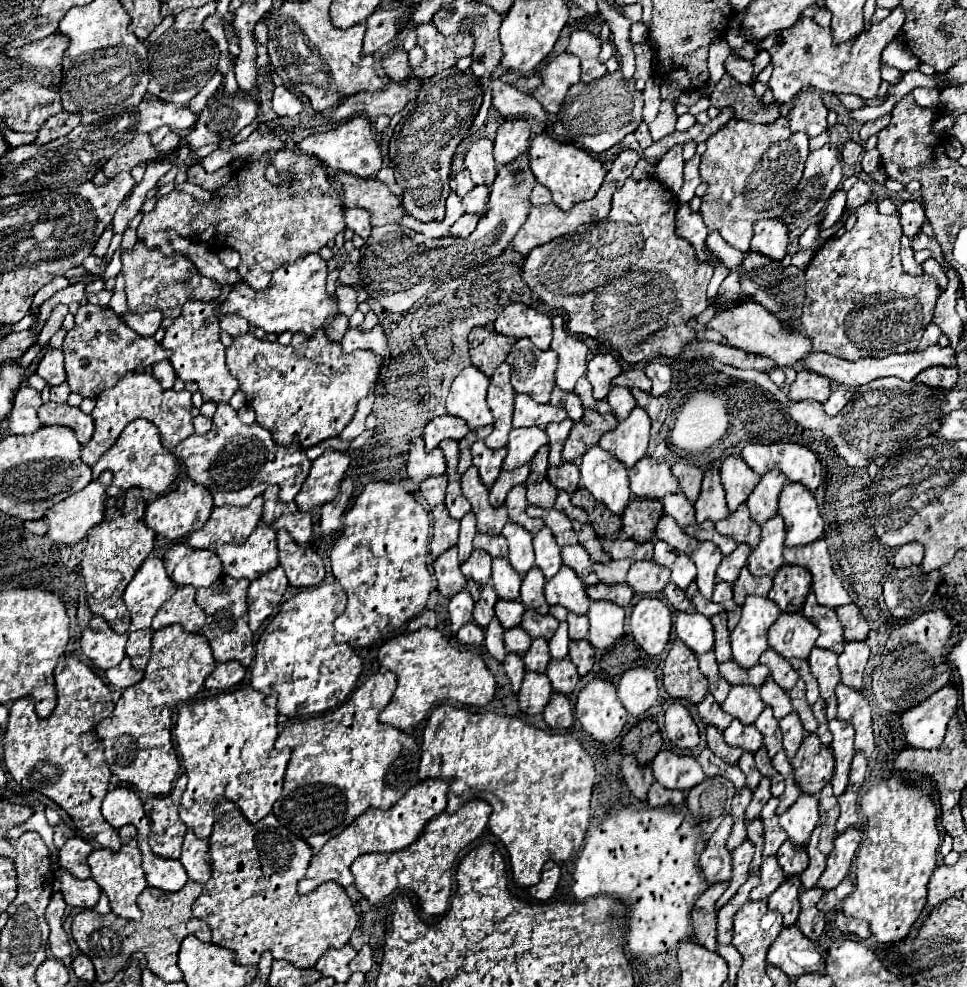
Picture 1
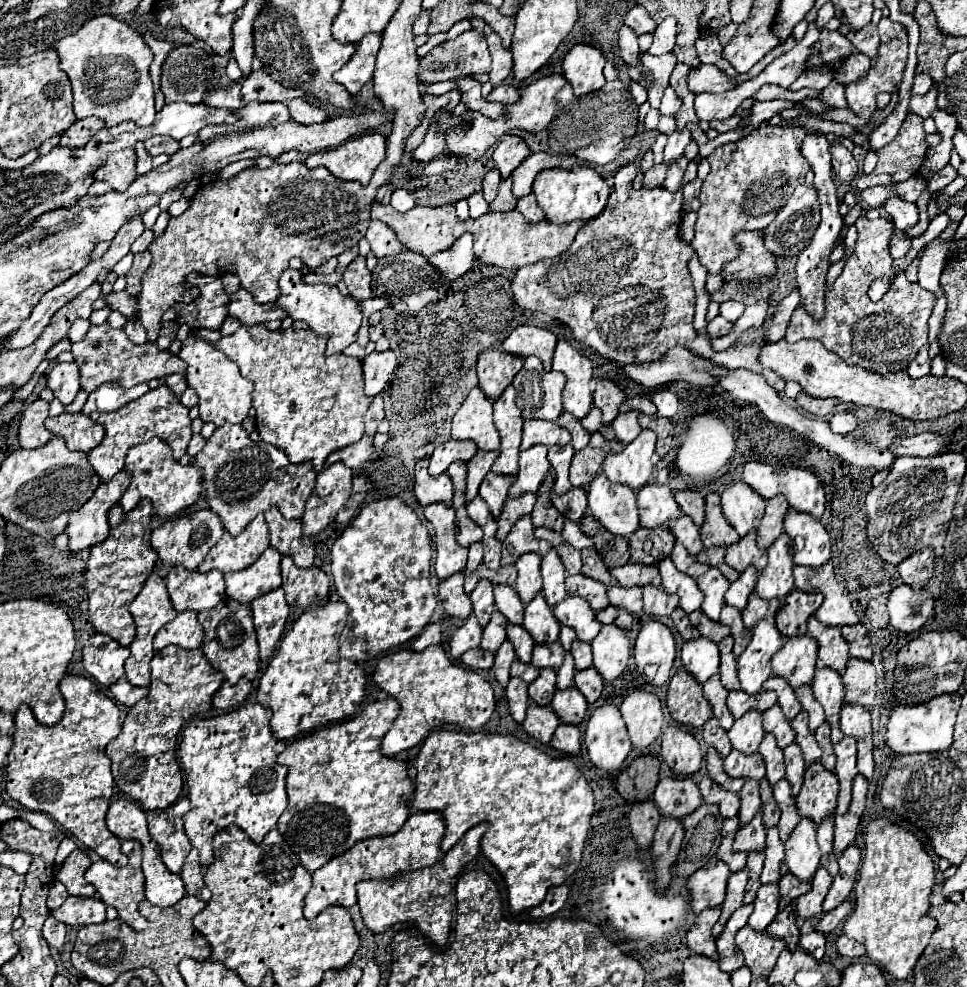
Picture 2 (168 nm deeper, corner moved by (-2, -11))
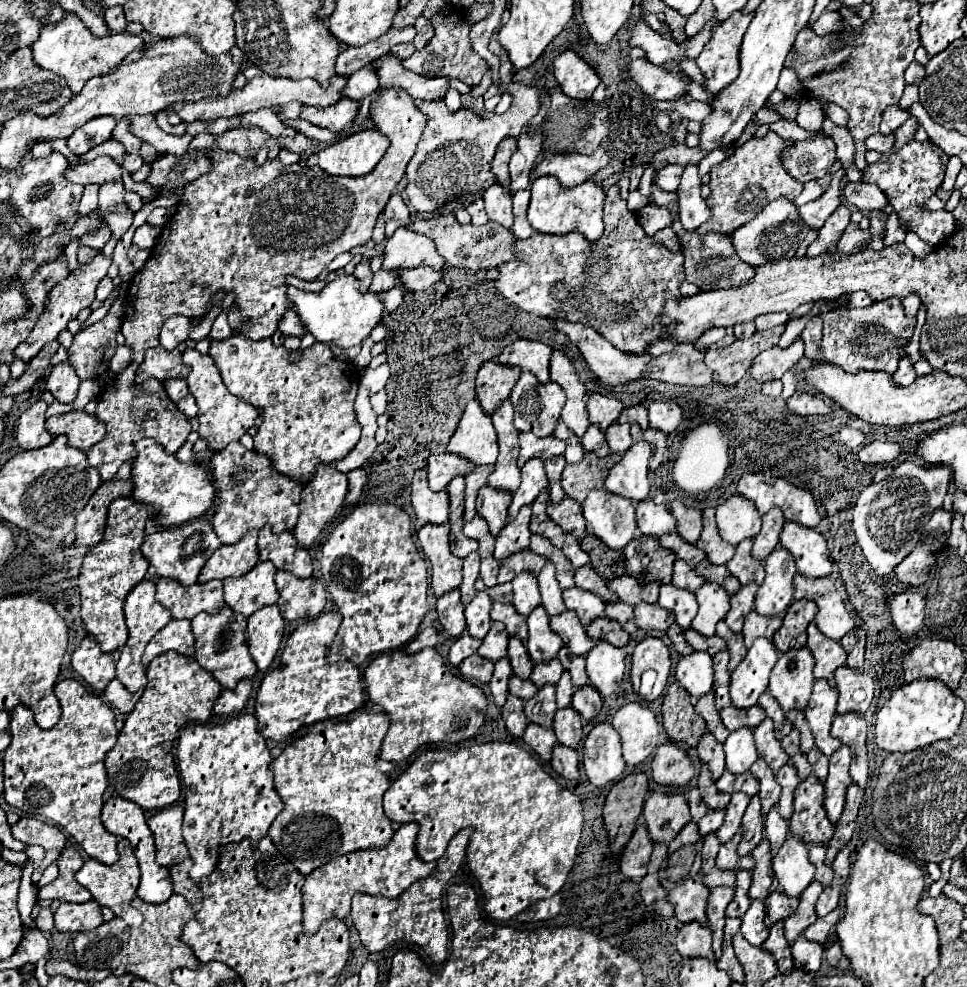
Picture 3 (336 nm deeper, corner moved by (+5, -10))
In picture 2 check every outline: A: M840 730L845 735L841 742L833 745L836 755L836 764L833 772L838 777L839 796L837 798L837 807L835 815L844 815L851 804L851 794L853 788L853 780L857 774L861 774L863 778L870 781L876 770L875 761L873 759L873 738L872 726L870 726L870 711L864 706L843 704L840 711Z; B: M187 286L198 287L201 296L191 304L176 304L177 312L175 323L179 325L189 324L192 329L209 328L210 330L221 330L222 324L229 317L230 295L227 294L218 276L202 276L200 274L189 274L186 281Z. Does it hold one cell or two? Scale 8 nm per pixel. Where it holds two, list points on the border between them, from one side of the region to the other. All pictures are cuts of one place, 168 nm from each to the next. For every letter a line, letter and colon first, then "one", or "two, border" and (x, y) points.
A: two, border (845, 736), (849, 735), (856, 739), (856, 768), (859, 773)
B: one

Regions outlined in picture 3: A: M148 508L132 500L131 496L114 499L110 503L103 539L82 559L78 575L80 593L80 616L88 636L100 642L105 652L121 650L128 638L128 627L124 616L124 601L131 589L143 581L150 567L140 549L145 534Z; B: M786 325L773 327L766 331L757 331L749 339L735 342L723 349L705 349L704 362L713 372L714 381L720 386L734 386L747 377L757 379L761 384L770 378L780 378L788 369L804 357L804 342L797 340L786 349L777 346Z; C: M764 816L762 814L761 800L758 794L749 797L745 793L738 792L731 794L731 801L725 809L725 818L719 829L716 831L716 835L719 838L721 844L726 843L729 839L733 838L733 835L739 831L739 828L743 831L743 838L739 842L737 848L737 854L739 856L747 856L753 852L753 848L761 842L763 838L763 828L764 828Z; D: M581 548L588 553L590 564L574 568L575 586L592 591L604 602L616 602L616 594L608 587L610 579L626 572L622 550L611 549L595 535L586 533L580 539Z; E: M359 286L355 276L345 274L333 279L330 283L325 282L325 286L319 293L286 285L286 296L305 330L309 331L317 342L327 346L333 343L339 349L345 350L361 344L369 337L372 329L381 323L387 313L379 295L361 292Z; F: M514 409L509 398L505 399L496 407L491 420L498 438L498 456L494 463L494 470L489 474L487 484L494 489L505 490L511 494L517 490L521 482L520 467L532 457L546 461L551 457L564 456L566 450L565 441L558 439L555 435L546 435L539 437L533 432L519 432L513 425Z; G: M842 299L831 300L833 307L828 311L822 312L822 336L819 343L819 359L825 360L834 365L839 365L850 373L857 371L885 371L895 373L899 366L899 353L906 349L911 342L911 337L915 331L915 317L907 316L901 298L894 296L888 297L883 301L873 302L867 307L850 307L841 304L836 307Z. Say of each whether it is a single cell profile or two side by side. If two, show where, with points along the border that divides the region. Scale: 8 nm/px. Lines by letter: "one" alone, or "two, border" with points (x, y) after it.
A: one
B: two, border (776, 346), (766, 348), (750, 363), (747, 369), (747, 376)
C: two, border (750, 797), (741, 817), (740, 828)
D: two, border (590, 563), (598, 573), (607, 582)
E: one
F: two, border (520, 432), (518, 436), (519, 450), (516, 458), (516, 464), (519, 467)
G: one

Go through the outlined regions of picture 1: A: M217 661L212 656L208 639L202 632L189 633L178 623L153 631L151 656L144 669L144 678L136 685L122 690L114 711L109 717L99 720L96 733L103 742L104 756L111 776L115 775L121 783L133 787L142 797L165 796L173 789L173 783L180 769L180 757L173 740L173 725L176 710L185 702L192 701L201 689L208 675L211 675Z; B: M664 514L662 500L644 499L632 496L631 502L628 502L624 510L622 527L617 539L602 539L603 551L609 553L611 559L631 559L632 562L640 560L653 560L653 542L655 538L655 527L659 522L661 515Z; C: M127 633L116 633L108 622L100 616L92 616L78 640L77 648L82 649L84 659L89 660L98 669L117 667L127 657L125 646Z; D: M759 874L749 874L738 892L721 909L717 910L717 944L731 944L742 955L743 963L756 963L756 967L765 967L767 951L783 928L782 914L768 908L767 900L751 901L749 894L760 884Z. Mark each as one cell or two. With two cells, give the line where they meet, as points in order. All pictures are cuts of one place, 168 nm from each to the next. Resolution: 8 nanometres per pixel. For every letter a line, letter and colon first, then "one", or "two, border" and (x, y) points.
A: one
B: two, border (618, 537), (633, 538), (637, 542), (651, 539), (653, 541)
C: one
D: two, border (749, 900), (732, 917), (731, 943)

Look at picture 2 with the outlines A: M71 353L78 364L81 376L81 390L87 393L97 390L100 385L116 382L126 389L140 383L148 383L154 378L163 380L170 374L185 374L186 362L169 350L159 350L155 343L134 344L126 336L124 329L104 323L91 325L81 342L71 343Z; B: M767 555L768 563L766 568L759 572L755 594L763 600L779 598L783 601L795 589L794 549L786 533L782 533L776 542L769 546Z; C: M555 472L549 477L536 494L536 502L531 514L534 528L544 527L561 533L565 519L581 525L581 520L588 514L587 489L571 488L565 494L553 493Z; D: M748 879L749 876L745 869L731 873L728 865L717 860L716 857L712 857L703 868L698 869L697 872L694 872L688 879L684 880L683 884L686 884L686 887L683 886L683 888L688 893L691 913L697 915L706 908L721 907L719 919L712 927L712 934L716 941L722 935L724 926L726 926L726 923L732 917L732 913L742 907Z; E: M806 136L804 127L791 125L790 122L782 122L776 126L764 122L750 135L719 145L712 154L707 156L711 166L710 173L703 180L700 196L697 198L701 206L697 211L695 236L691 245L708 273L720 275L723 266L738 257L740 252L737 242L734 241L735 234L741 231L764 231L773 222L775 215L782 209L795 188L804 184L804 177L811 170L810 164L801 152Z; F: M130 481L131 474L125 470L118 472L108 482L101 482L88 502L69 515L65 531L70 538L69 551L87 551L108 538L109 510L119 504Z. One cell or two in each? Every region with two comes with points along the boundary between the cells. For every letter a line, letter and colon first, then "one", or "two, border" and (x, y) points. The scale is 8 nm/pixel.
A: one
B: one
C: two, border (552, 492), (550, 494), (551, 504), (565, 518)
D: two, border (731, 873), (726, 882), (721, 906)
E: one
F: one

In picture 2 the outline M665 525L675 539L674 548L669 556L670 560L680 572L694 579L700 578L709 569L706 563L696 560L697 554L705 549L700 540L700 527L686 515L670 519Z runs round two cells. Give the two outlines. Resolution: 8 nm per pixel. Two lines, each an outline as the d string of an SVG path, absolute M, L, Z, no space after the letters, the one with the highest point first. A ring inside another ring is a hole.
M683 515L681 518L670 519L665 525L674 535L675 541L683 544L691 556L696 557L705 549L700 540L700 527L694 524L690 516Z
M675 541L674 548L669 557L680 572L688 574L688 576L694 579L700 578L709 569L706 563L698 562L696 557L691 556L688 550L684 548L684 545L678 541Z

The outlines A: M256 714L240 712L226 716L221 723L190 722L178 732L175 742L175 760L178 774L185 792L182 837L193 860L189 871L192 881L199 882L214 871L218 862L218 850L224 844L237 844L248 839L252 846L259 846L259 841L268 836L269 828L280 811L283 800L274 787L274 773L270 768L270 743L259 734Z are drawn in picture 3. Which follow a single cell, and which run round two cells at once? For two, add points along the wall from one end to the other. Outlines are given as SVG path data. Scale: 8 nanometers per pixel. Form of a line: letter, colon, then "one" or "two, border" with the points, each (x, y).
A: one

